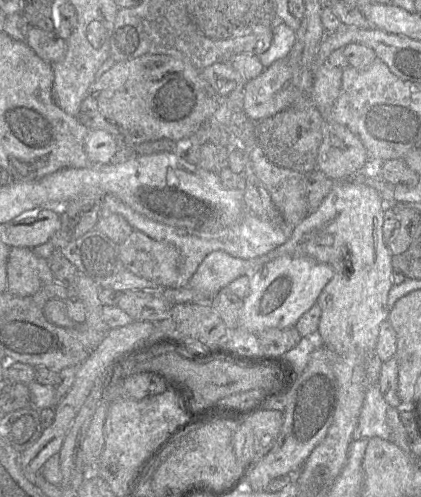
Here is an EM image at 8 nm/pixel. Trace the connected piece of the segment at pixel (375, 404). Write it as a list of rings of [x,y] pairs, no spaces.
[[[378,383],[368,386],[352,440],[379,437],[390,441],[386,422],[388,407],[389,405],[380,393]]]

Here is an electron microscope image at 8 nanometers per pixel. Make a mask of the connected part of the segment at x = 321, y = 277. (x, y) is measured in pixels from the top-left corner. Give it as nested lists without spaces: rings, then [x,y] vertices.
[[[282,256],[268,262],[254,275],[249,276],[250,292],[243,300],[238,328],[256,334],[268,328],[296,327],[299,318],[317,302],[321,291],[333,276],[334,270],[330,265],[318,263],[305,257]]]

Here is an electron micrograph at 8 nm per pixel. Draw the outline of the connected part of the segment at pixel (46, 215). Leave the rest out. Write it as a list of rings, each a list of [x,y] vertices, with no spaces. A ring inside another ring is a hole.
[[[37,209],[26,212],[6,225],[6,243],[11,247],[34,248],[47,243],[60,228],[58,209]]]

